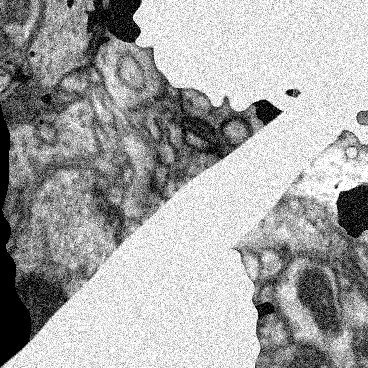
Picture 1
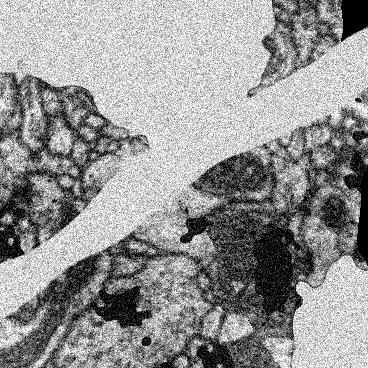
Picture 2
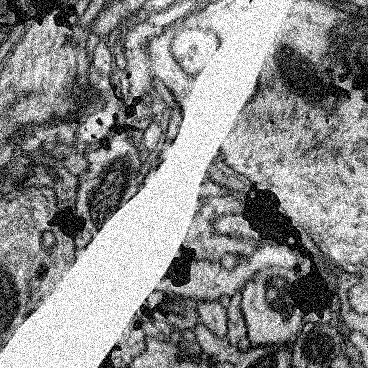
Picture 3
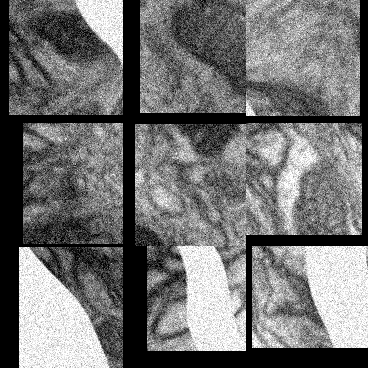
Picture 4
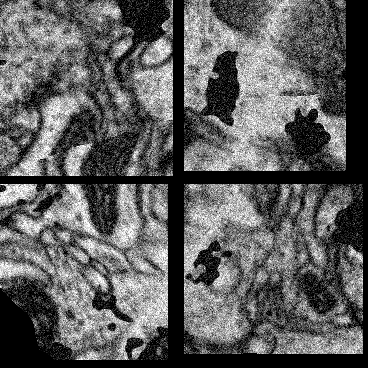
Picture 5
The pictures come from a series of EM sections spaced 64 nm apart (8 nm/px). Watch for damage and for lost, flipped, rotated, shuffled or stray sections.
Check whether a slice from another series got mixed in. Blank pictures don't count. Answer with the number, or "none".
2

